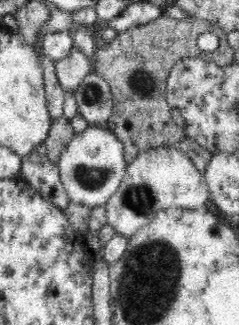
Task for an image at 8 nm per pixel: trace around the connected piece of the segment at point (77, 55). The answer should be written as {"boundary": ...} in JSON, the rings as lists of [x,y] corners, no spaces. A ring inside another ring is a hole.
{"boundary":[[[73,47],[68,57],[56,61],[55,72],[61,88],[73,92],[80,82],[91,73],[86,55],[77,47]]]}

